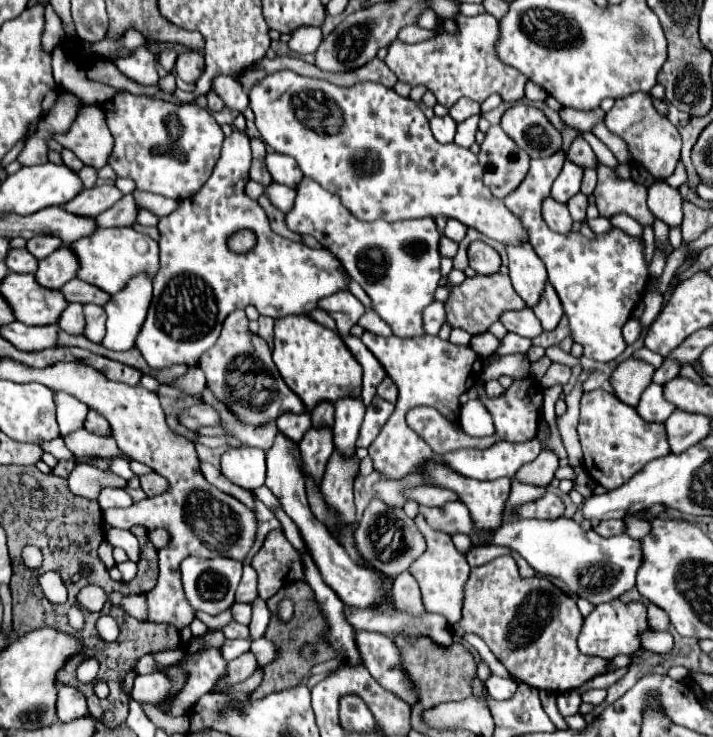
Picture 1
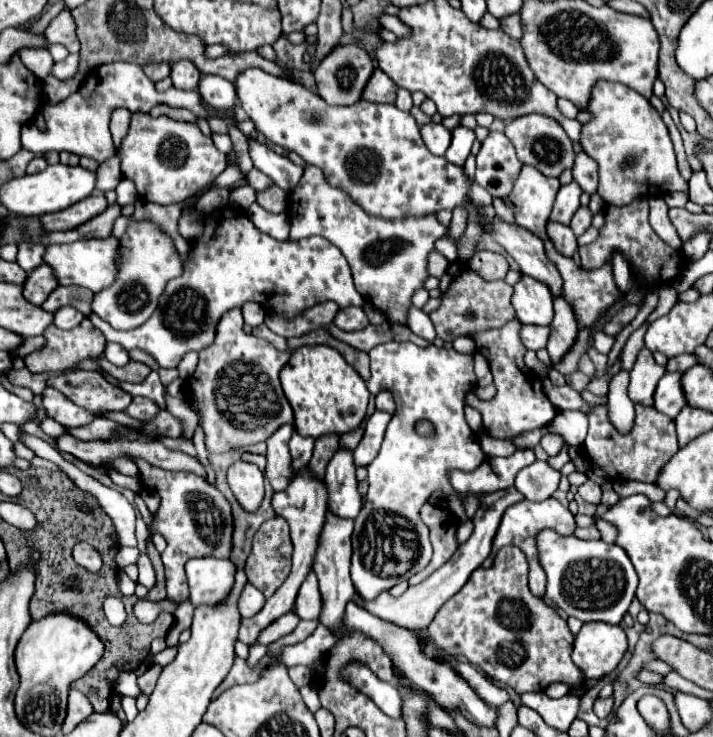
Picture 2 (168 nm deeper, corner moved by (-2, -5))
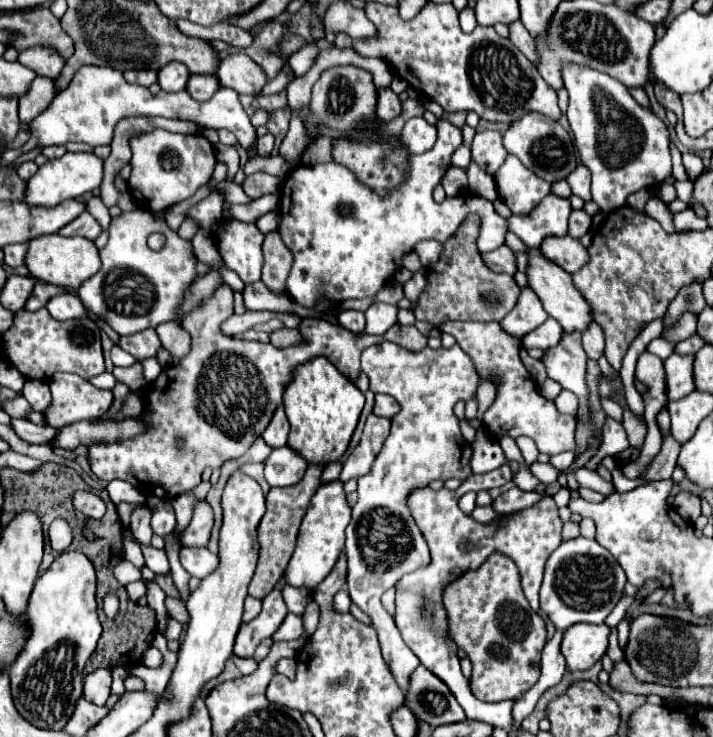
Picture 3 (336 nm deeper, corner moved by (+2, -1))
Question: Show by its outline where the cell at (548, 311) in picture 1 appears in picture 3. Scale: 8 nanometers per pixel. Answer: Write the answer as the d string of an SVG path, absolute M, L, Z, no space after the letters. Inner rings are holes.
M563 331L561 341L555 347L545 349L543 363L547 369L547 375L561 383L563 389L573 391L579 397L579 413L587 415L587 387L585 387L585 361L587 355L581 345L581 333L579 331Z

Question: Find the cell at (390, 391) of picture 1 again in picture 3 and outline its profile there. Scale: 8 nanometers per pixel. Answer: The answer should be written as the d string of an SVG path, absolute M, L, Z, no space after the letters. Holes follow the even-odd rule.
M381 393L375 395L375 409L373 409L375 415L391 419L397 411L399 411L399 403L391 395L381 395Z

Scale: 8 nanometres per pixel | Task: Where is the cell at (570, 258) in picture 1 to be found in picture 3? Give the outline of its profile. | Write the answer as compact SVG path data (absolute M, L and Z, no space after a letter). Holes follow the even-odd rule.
M513 155L495 173L495 183L501 199L515 215L529 215L551 193L551 183L523 167Z

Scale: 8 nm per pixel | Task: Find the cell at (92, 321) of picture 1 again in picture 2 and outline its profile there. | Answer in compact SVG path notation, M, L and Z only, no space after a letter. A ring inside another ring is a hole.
M85 319L79 327L75 327L71 331L63 331L55 325L49 325L47 331L43 333L43 337L45 337L45 345L39 351L33 351L23 359L31 373L53 373L53 371L77 369L81 365L81 361L97 359L105 349L103 333L97 327L93 327L93 323L89 319Z

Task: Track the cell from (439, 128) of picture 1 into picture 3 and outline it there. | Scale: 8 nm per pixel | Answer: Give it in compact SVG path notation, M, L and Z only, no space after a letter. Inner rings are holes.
M413 117L405 123L401 137L411 149L411 153L425 153L435 145L437 127L427 123L423 117Z

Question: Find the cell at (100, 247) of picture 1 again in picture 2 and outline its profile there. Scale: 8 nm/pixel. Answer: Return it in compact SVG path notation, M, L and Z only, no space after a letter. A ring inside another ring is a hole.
M113 237L81 239L71 245L49 245L43 253L43 263L53 269L53 275L59 285L79 285L79 287L85 287L85 289L97 293L115 281L117 249L119 249L119 241Z

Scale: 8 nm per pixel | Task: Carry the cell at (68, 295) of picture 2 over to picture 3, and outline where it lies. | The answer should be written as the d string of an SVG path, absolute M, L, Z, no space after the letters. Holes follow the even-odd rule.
M37 283L35 289L33 289L33 295L29 297L25 309L27 311L39 311L41 307L45 307L49 303L51 297L55 295L61 295L63 289L57 287L57 285L49 285L49 283Z

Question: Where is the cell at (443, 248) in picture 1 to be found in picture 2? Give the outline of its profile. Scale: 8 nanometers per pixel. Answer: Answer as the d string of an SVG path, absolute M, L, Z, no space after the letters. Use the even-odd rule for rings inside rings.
M437 251L429 253L429 257L427 257L427 273L431 277L441 277L447 271L447 267L449 267L449 263L441 253L437 253Z

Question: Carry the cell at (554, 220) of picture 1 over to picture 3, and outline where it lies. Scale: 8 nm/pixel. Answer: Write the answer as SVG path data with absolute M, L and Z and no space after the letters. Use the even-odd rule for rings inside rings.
M569 235L565 237L549 237L543 239L541 251L547 259L563 267L567 273L575 273L583 263L587 263L587 249L581 245L579 239L573 239Z

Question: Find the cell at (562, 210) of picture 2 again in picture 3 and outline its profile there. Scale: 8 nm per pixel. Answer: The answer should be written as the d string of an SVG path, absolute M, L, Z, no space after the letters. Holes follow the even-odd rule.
M551 193L531 215L507 217L507 225L527 247L539 247L547 235L567 235L569 213L571 201Z

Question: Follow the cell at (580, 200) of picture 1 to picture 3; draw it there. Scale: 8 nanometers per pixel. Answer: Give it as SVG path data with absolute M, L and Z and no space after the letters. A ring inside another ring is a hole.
M583 209L571 213L571 217L569 217L569 235L571 237L575 237L575 239L583 237L589 231L589 227L591 227L591 217Z

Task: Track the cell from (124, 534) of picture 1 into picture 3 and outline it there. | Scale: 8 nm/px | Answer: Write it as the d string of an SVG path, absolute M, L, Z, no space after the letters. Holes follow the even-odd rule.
M145 581L145 585L147 585L147 603L149 603L149 607L153 607L155 613L157 613L157 629L163 631L163 629L165 629L165 621L167 621L167 617L169 617L167 611L165 611L165 605L163 605L165 593L163 593L163 589L161 589L155 581Z

